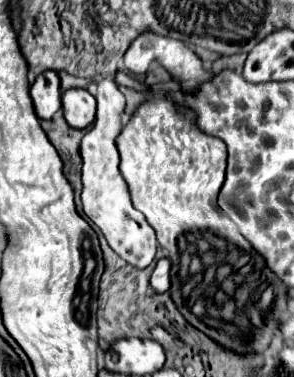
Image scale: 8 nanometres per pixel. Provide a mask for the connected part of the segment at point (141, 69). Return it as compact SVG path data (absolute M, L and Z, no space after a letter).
M143 32L143 34L139 34L139 36L133 40L133 44L129 46L129 50L125 52L125 66L127 66L127 70L131 70L133 74L141 76L141 74L145 74L145 72L149 70L149 64L151 64L153 60L159 60L159 62L169 70L169 74L171 74L173 78L179 78L179 80L181 80L181 90L183 90L183 92L195 90L201 82L205 82L205 80L211 78L211 74L207 74L207 72L203 70L203 64L201 64L201 60L197 58L197 54L195 54L193 50L189 50L183 42L179 42L179 40L175 40L175 38L169 38L169 36L155 34L155 32Z

